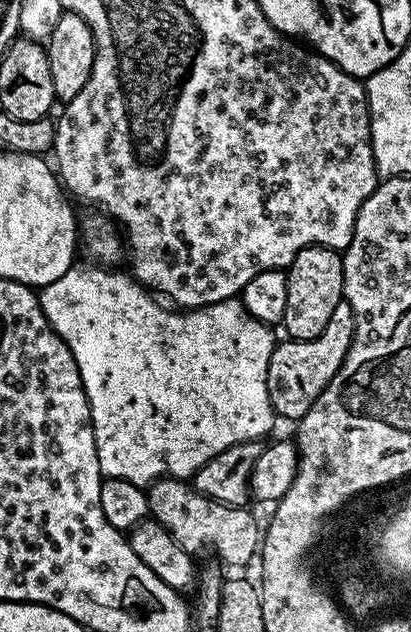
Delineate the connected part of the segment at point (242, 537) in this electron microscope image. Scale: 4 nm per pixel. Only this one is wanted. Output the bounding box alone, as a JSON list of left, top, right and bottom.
[145,476,260,564]

